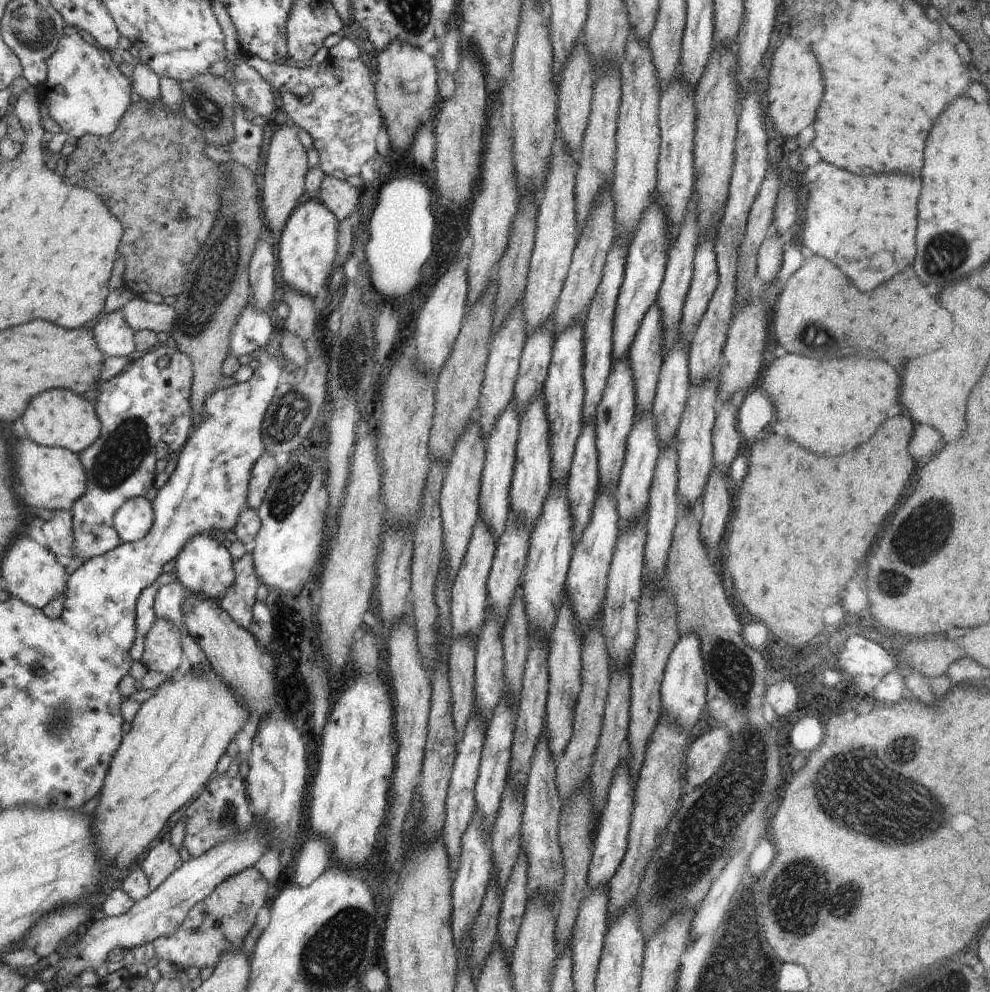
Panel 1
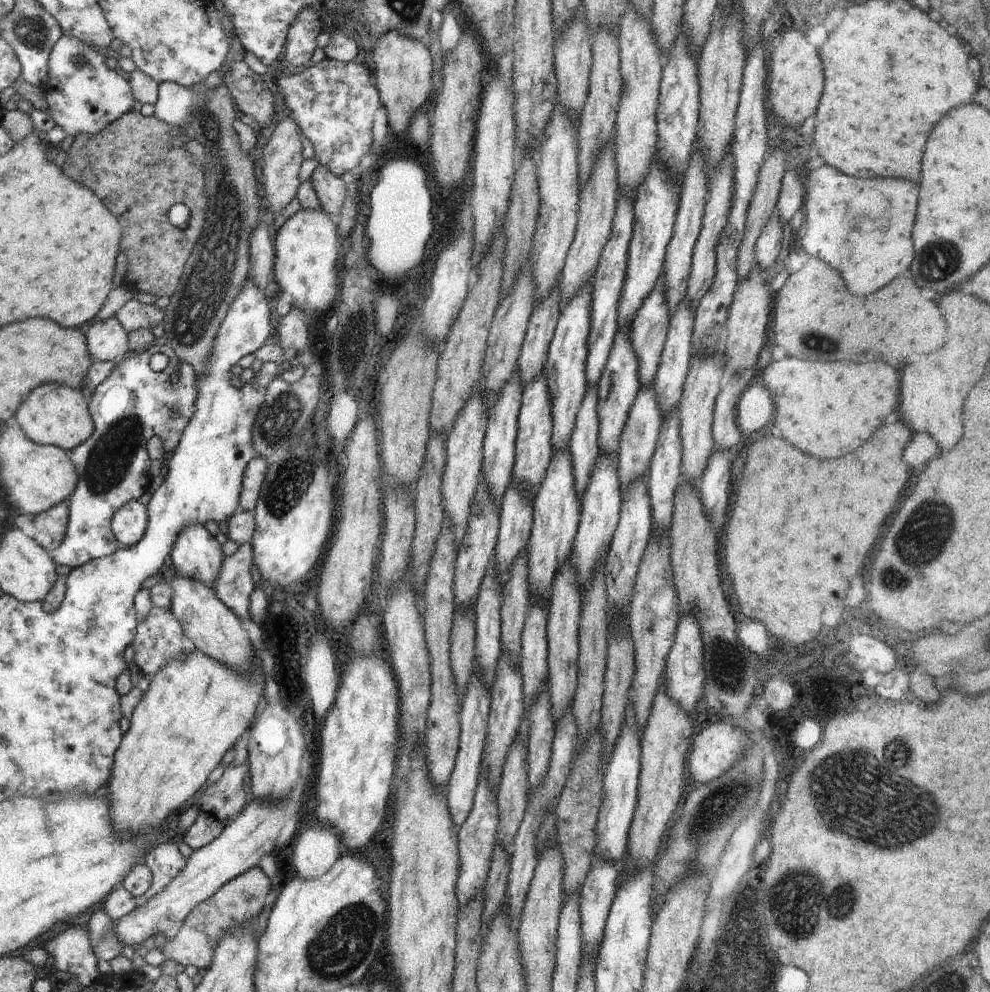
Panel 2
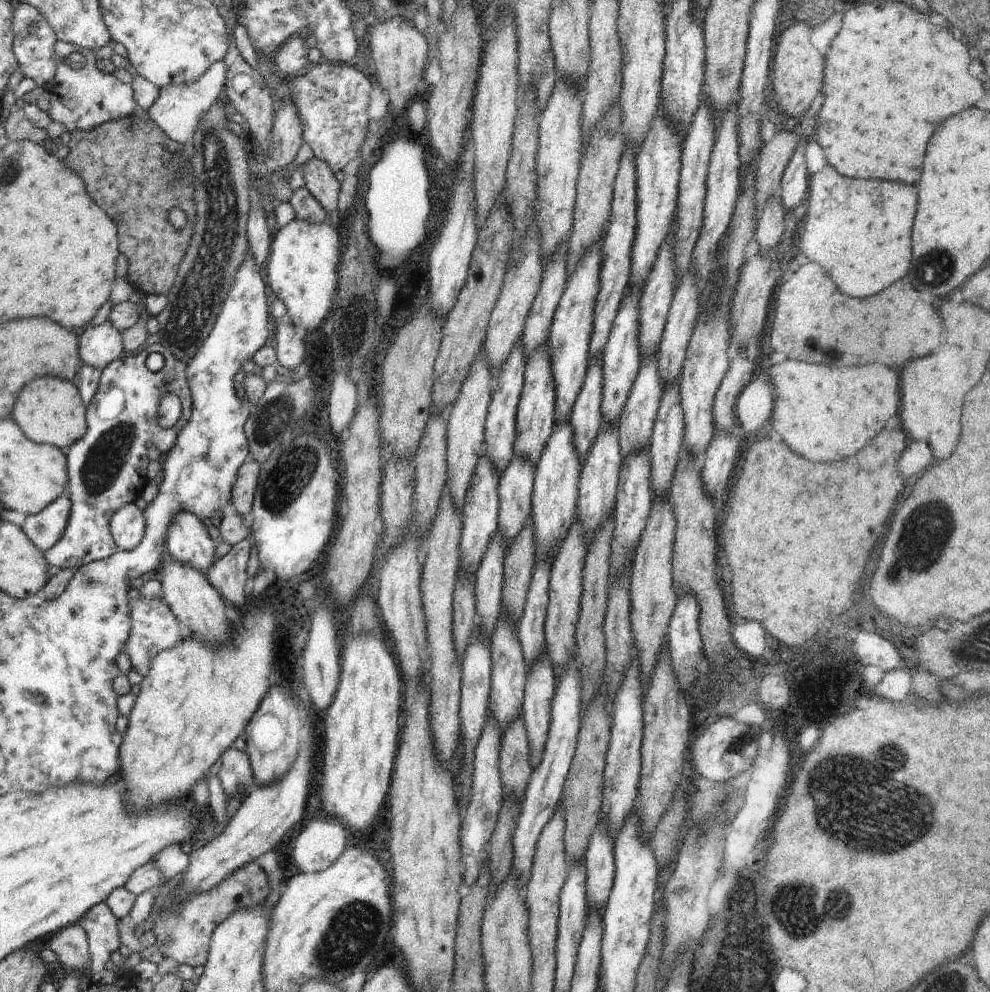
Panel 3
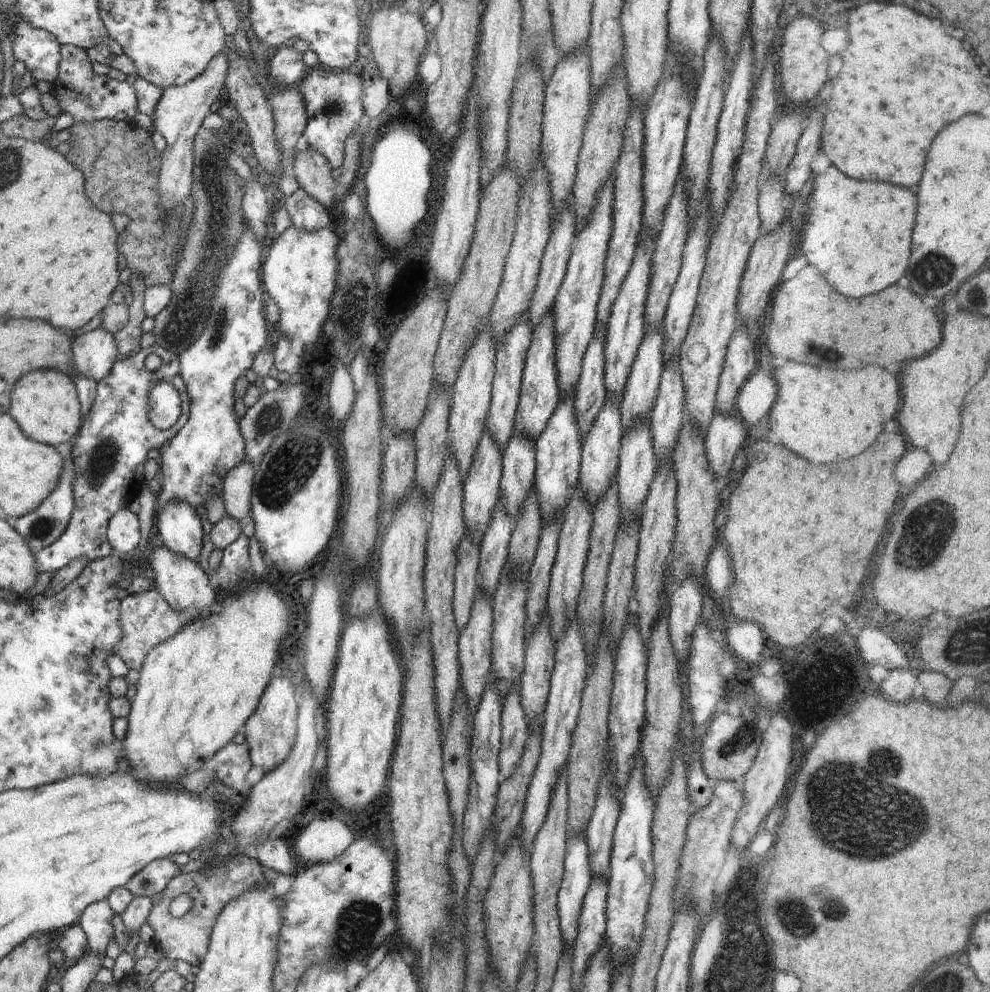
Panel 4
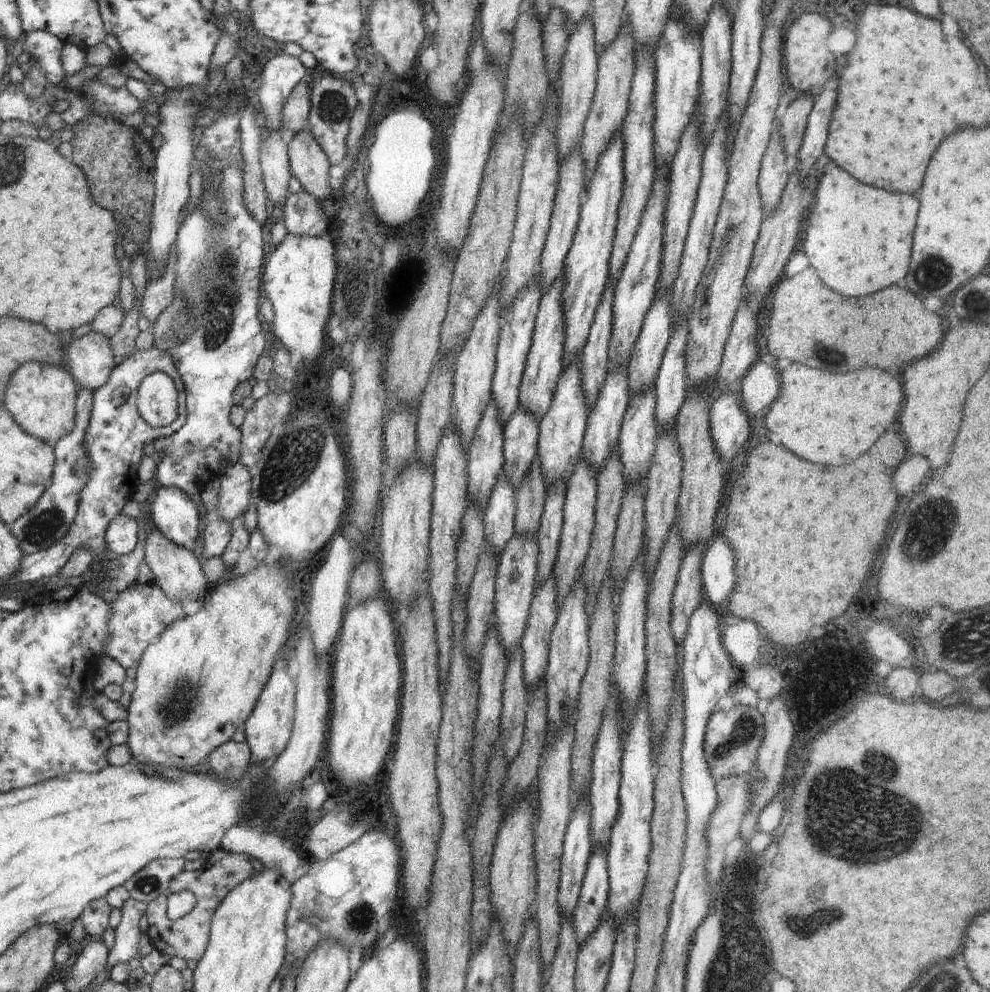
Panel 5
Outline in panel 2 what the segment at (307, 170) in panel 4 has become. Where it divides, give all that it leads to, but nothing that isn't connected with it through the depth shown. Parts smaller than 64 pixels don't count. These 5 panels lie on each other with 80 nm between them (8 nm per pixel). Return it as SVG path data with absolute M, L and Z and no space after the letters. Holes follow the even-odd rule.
M318 165L312 173L311 182L319 198L321 209L328 214L340 215L348 190L346 183L322 165Z

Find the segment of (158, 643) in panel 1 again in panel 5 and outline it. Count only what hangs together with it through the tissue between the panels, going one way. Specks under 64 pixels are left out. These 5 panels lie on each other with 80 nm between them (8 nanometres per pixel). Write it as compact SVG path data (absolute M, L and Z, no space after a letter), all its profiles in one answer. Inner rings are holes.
M154 582L128 586L110 606L107 627L111 637L104 647L104 655L117 660L125 669L138 668L144 649L154 644L163 630L182 616L182 602L168 598Z

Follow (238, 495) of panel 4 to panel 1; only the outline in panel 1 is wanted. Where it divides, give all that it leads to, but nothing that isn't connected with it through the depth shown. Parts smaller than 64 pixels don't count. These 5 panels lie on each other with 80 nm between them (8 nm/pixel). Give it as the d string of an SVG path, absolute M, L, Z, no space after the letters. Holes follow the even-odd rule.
M265 453L258 458L251 471L247 507L253 510L260 508L277 471L278 466L273 455Z

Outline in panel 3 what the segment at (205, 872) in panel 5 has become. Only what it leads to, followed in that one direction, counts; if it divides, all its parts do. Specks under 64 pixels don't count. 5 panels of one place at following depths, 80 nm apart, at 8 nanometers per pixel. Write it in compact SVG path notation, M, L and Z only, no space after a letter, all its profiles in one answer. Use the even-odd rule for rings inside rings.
M255 862L243 866L225 878L218 886L205 893L193 893L186 901L175 903L154 922L153 932L162 956L188 966L204 966L208 960L210 941L215 928L232 913L260 905L270 894L268 876Z

